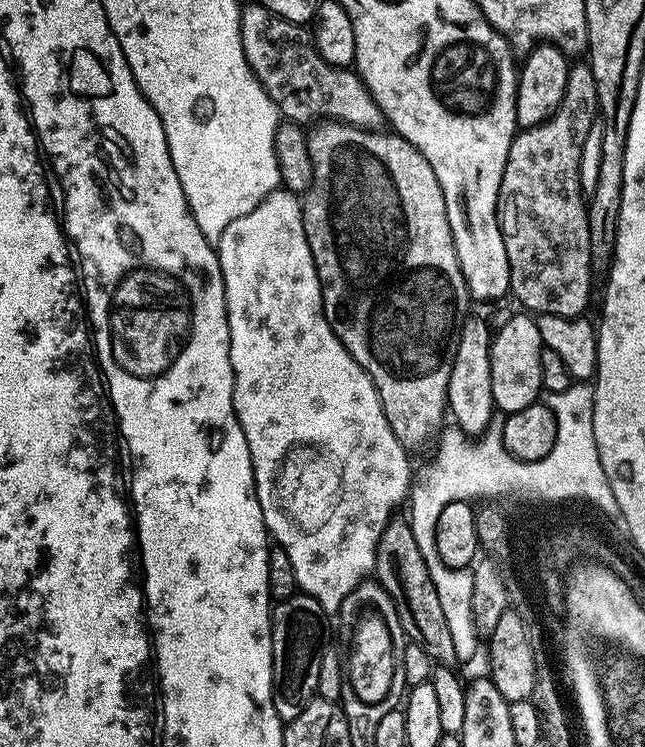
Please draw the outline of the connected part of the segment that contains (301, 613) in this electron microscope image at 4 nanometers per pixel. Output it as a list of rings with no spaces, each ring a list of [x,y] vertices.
[[[297,594],[279,601],[272,610],[272,697],[282,722],[291,722],[317,695],[322,663],[326,613],[313,596]]]

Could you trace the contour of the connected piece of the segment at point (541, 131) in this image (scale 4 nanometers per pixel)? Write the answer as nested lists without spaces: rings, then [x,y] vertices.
[[[573,63],[566,78],[566,94],[562,94],[562,102],[555,114],[538,126],[517,131],[512,139],[506,170],[502,174],[496,217],[502,230],[502,242],[506,242],[506,258],[510,262],[511,295],[516,295],[517,302],[524,307],[521,309],[532,314],[583,317],[588,295],[592,292],[594,261],[588,205],[579,184],[579,159],[582,158],[586,136],[598,119],[597,98],[598,86],[594,86],[592,65]]]

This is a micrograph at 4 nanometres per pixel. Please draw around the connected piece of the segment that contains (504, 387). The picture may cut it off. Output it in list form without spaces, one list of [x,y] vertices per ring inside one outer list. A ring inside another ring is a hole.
[[[515,314],[510,322],[495,329],[490,350],[490,386],[492,403],[499,411],[507,414],[526,410],[526,406],[541,399],[542,382],[542,334],[538,334],[535,319],[528,314]]]

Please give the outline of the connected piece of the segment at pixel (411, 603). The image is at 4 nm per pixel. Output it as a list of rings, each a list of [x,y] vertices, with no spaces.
[[[394,518],[382,534],[376,549],[374,576],[386,590],[386,594],[390,594],[405,637],[411,643],[422,646],[433,665],[455,665],[457,658],[454,654],[454,637],[450,635],[450,625],[446,622],[446,614],[438,602],[438,590],[434,590],[430,570],[426,570],[426,562],[422,562],[418,542],[414,542],[414,534],[407,519]]]

